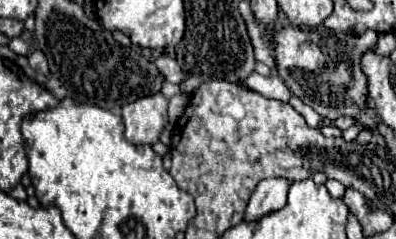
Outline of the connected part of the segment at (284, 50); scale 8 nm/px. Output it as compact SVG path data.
M323 25L317 29L285 27L273 33L273 41L279 77L285 81L293 95L303 99L325 119L327 115L351 115L361 127L375 129L375 111L365 109L363 105L367 97L367 77L361 69L363 51L371 51L377 45L375 31L349 35L335 33Z

